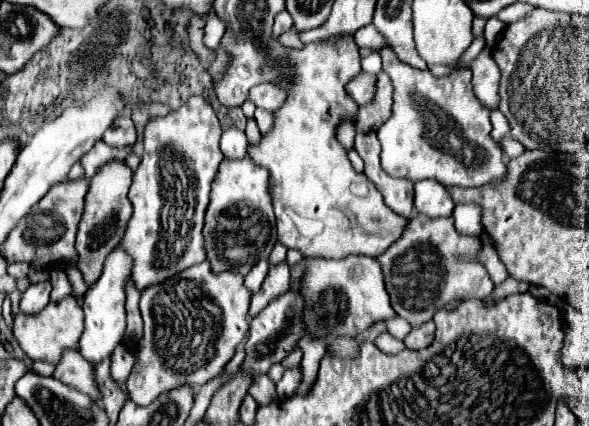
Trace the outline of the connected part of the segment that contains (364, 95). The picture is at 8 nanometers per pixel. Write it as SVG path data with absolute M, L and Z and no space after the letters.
M360 72L350 84L348 84L348 94L360 104L360 106L368 106L374 102L376 96L376 74L368 74L368 72Z

